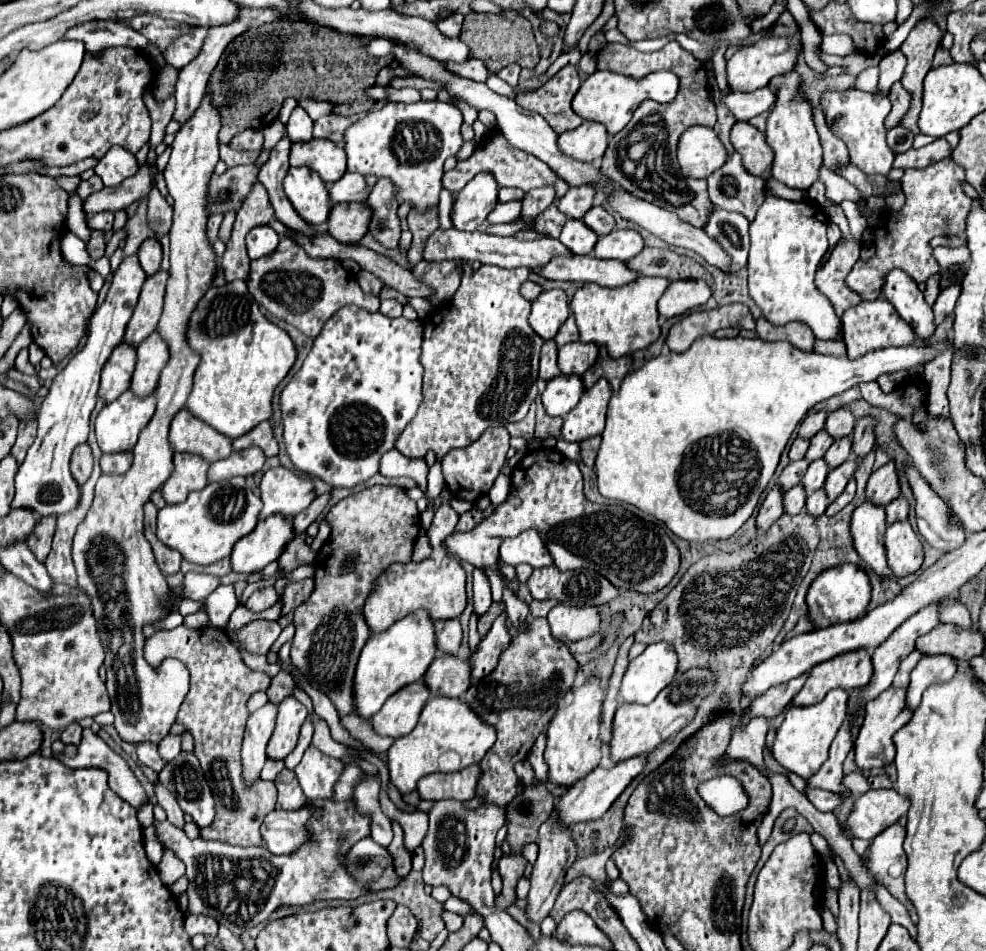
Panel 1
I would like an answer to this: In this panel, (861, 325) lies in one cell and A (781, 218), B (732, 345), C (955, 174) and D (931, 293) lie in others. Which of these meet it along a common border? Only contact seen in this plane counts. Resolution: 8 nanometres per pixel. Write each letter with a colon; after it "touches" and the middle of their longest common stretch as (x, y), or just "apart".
A: touches (842, 329)
B: touches (877, 349)
C: touches (871, 300)
D: apart

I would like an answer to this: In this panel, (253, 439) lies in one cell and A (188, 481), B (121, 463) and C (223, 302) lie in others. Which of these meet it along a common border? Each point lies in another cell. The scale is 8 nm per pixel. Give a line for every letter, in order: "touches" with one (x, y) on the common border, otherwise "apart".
A: apart
B: apart
C: touches (249, 430)

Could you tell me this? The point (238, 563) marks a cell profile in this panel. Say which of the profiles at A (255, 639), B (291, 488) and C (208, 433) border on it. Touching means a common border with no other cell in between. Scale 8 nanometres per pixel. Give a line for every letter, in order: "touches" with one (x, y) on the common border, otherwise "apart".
A: apart
B: touches (276, 513)
C: apart

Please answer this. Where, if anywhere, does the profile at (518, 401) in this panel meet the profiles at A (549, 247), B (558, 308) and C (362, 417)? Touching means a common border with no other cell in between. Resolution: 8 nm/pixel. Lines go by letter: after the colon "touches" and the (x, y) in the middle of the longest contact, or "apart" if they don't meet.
A: touches (504, 267)
B: touches (531, 326)
C: touches (421, 385)

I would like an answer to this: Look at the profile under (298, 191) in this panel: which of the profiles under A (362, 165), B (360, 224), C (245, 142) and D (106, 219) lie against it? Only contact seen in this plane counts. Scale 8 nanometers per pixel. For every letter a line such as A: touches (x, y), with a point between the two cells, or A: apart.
A: apart
B: touches (328, 215)
C: apart
D: apart

